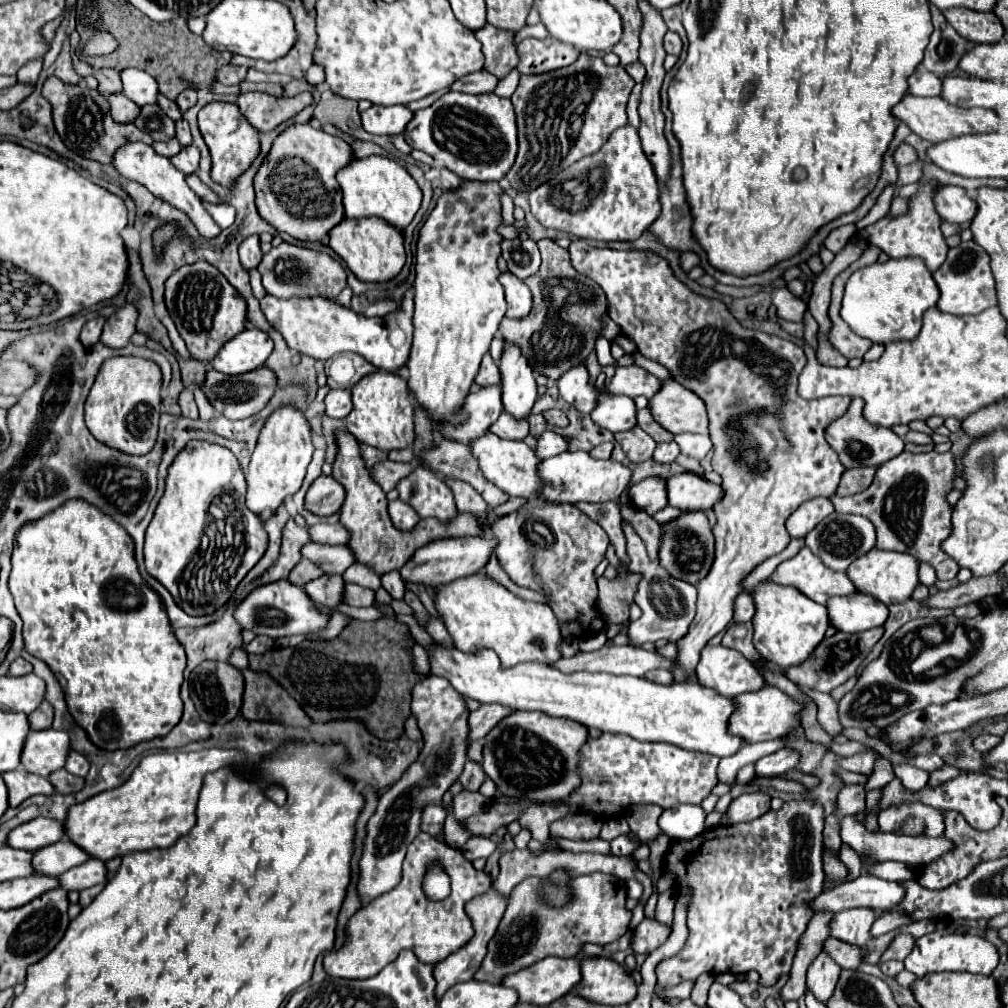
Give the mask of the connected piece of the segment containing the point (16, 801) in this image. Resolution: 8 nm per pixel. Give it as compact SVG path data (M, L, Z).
M23 767L11 773L3 773L3 781L7 783L7 789L9 789L9 807L17 807L33 795L53 795L55 793L49 779L27 773Z

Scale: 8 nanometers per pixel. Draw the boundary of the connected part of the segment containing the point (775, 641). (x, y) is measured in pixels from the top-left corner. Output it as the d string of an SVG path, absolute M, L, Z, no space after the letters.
M763 579L753 587L751 597L755 603L753 645L767 661L775 663L777 667L785 669L789 665L801 663L801 659L807 659L813 647L817 647L817 643L825 637L825 629L829 627L827 609L801 595L801 591L795 587Z

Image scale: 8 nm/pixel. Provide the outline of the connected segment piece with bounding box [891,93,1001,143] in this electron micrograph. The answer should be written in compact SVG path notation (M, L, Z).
M907 93L895 107L893 107L893 117L903 121L913 133L917 133L921 139L929 143L937 143L939 139L951 139L957 135L967 135L967 133L989 133L999 127L999 117L991 109L963 109L957 105L949 105L941 97L917 97L913 93Z

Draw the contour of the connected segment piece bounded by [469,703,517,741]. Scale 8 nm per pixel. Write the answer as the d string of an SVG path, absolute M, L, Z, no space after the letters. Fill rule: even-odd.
M481 705L477 711L469 715L469 741L485 737L501 719L515 713L517 709L505 707L505 705Z

